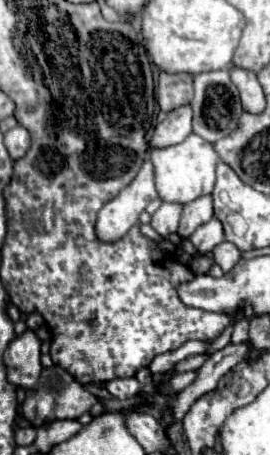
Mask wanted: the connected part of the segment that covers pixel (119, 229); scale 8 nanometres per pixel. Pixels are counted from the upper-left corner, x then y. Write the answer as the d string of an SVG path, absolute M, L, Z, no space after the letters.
M147 159L139 169L137 177L109 203L105 203L97 217L97 235L101 241L121 239L145 211L149 201L157 199L157 189L153 181L153 165Z

